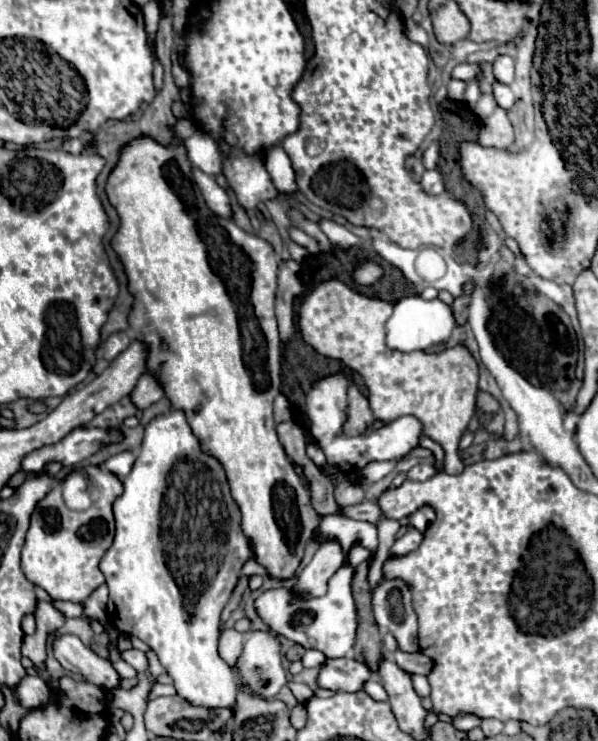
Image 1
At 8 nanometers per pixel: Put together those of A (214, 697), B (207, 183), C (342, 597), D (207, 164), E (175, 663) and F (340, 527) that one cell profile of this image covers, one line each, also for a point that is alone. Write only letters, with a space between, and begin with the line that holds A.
A E
B
C
D
F

